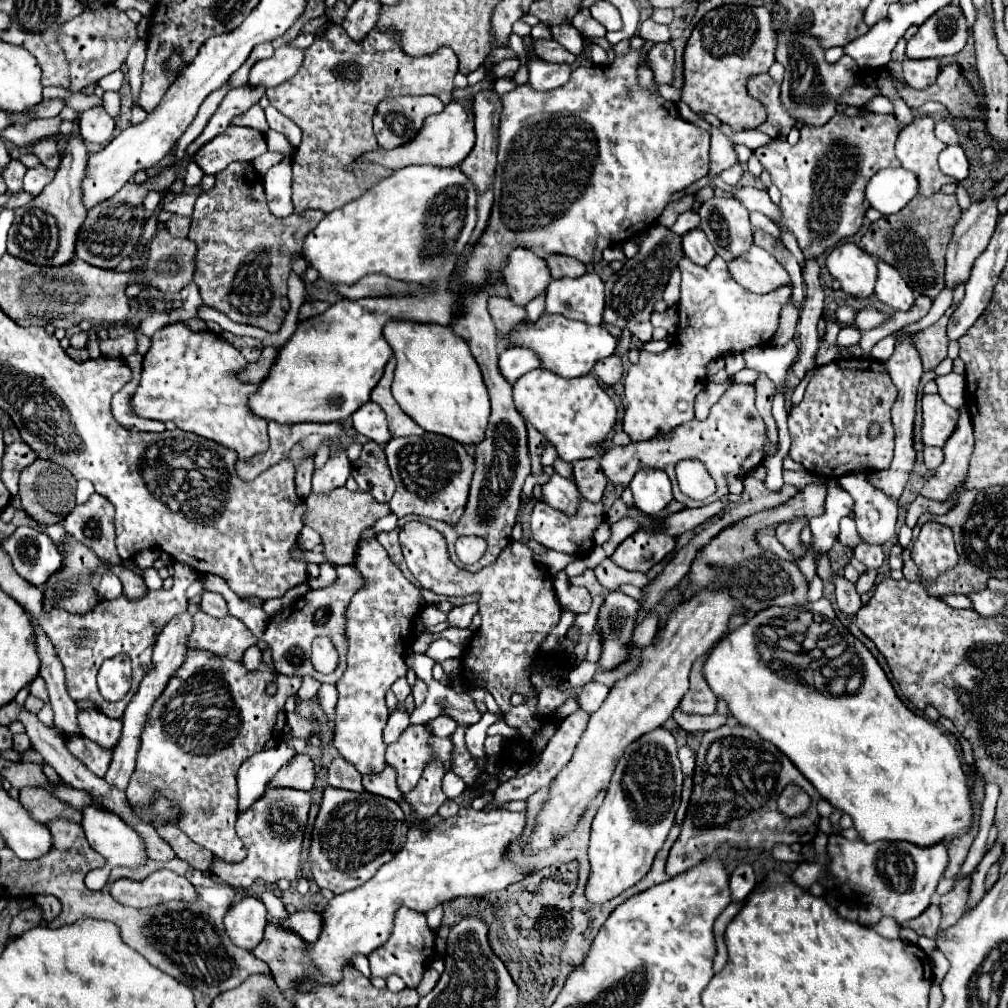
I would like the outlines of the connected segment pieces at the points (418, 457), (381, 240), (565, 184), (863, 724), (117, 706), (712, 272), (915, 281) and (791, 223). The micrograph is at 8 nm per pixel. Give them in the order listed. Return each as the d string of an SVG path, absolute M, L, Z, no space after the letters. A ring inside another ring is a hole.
M423 433L419 437L393 437L385 445L385 455L397 483L397 491L389 501L395 515L403 517L415 513L429 519L457 523L465 509L475 469L473 457L463 445L451 441L449 437L439 437L437 433Z
M403 167L363 197L327 213L305 237L303 257L333 287L355 285L371 273L417 283L449 279L475 227L475 199L475 187L459 167Z
M629 48L627 55L615 57L613 65L609 65L609 67L599 67L599 65L577 67L565 85L555 87L551 91L537 91L537 89L531 89L531 83L523 83L501 97L503 111L501 111L501 123L499 123L495 203L493 203L493 211L491 211L491 221L489 221L481 241L473 247L465 269L461 271L459 281L463 285L479 287L479 285L483 285L483 281L493 281L495 277L501 277L501 269L505 265L503 261L507 261L507 253L513 247L527 247L533 253L537 253L539 257L547 257L549 253L565 253L565 255L579 259L585 265L597 263L597 261L601 261L601 251L605 247L615 245L615 243L625 243L625 241L633 239L639 231L645 231L647 227L651 227L657 221L657 217L661 215L661 211L665 209L665 205L669 203L671 193L681 191L681 189L693 185L697 179L707 175L707 171L709 171L709 133L705 129L699 129L697 125L685 121L679 115L679 111L675 109L675 103L671 103L659 95L657 85L653 85L651 89L643 89L637 83L637 67L641 61L650 67L647 52Z
M771 607L771 609L763 609L759 611L753 619L749 619L747 623L743 623L739 629L731 631L729 635L725 635L707 655L705 663L703 663L703 675L707 685L711 687L711 691L715 693L717 699L723 699L729 707L729 713L737 719L739 725L755 729L765 741L771 741L783 755L787 755L791 759L791 763L803 773L803 777L807 777L807 781L811 781L811 785L821 793L823 799L827 799L835 809L849 813L855 821L855 829L859 831L859 837L867 843L875 843L881 839L891 839L891 841L909 841L915 845L935 845L939 841L951 841L953 837L965 833L971 825L971 799L969 799L969 787L967 787L967 779L965 773L961 769L961 761L959 755L955 751L955 747L951 745L951 741L947 739L947 735L943 735L931 721L915 715L913 711L909 711L905 707L905 703L895 695L895 689L891 687L885 671L881 669L881 665L877 663L877 659L871 655L871 651L857 641L851 634L847 637L848 645L855 645L855 653L859 655L863 667L863 685L859 687L859 693L851 693L851 697L827 697L827 693L815 693L815 689L807 689L807 685L799 685L799 681L783 681L783 677L775 677L775 673L771 673L771 669L767 669L767 665L763 665L763 661L759 661L759 653L757 653L757 641L755 641L755 631L761 625L771 623L773 617L786 617L789 607Z
M175 563L175 583L171 589L149 591L145 597L141 597L137 601L129 601L129 599L125 599L125 595L121 595L119 599L113 599L113 601L99 601L97 607L93 611L89 611L87 615L71 615L63 609L51 609L49 615L41 613L41 617L39 617L41 627L53 641L57 655L65 667L69 695L75 701L83 701L83 699L95 701L95 705L105 715L121 719L127 703L131 701L131 697L135 695L135 691L139 687L139 681L147 675L147 669L151 669L151 653L155 647L155 637L163 631L163 627L167 625L167 621L171 621L171 617L187 611L185 589L195 579L199 579L195 569ZM119 653L127 653L131 657L133 685L125 699L121 699L117 703L109 703L95 689L95 675L105 659L115 657Z
M683 257L679 261L679 271L683 279L681 299L677 305L679 331L675 345L655 355L641 349L639 363L631 365L625 377L627 407L623 415L623 431L631 437L631 441L651 439L691 421L693 401L705 387L709 361L729 351L743 353L753 345L769 343L777 331L781 307L791 297L789 285L765 295L755 295L739 287L733 283L725 263L719 257L705 267L699 267L691 259Z
M935 193L933 197L917 195L899 213L891 215L891 219L881 217L879 221L871 223L867 233L861 237L859 247L893 265L915 291L935 299L945 287L943 281L945 251L959 217L961 209L957 205L955 195L945 193Z
M839 111L823 127L801 127L801 137L795 147L787 141L771 139L755 151L761 165L769 171L771 181L781 191L781 225L795 233L805 257L817 257L859 231L869 207L865 201L867 181L879 169L899 167L893 153L899 131L901 123L895 115L865 113L845 117Z

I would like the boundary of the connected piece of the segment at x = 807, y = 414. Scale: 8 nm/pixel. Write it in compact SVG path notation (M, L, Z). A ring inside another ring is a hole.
M853 357L853 359L837 359L837 361L831 361L831 363L827 363L827 365L817 367L813 379L811 379L809 385L807 385L807 391L805 391L805 395L803 395L803 401L791 409L791 413L789 413L789 433L791 433L789 457L791 457L793 461L801 463L809 473L813 473L813 475L817 475L817 477L823 477L823 479L839 479L839 477L843 477L843 475L847 475L847 473L853 473L855 469L861 469L861 467L865 467L865 469L869 469L869 471L881 471L881 469L887 469L887 467L891 465L891 461L893 461L891 407L893 407L893 403L895 403L895 399L897 399L897 389L895 389L895 385L893 385L893 381L889 379L889 373L887 373L885 367L871 367L871 365L873 365L871 359L857 359L857 357ZM873 421L877 421L877 423L881 425L881 437L877 437L877 441L871 441L871 439L867 437L867 429L869 429L869 425L871 425Z

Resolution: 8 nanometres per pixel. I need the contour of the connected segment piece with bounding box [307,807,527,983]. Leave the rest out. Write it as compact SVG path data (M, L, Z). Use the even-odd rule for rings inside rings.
M463 807L457 815L447 819L435 813L435 817L423 825L423 829L419 829L419 825L409 827L407 841L393 861L385 863L375 877L361 887L335 895L325 907L319 941L307 945L315 967L321 971L317 981L337 983L345 961L351 961L353 953L369 955L383 945L383 941L387 941L391 935L391 925L399 907L427 913L451 899L481 897L521 881L527 875L527 869L511 865L507 859L503 859L503 853L507 843L521 835L523 825L523 811L475 811L471 807Z

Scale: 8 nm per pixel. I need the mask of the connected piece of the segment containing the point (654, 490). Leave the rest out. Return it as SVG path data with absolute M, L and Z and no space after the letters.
M639 469L629 483L635 505L647 515L659 515L673 499L671 481L661 469Z

